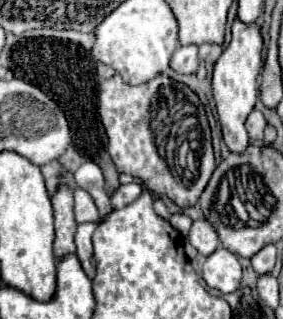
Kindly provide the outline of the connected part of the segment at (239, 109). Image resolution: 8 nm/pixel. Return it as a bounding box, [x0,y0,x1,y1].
[213,19,261,153]

